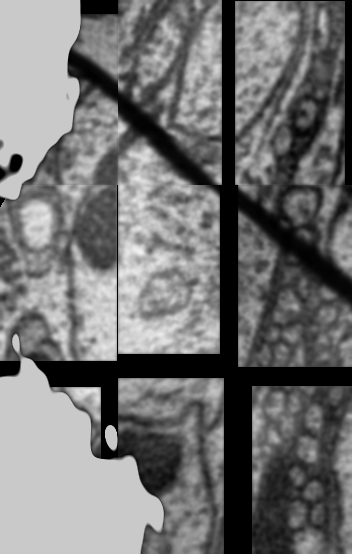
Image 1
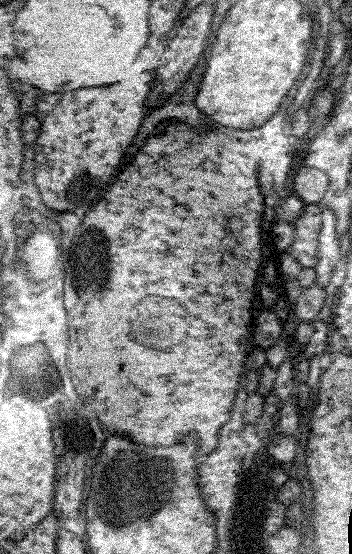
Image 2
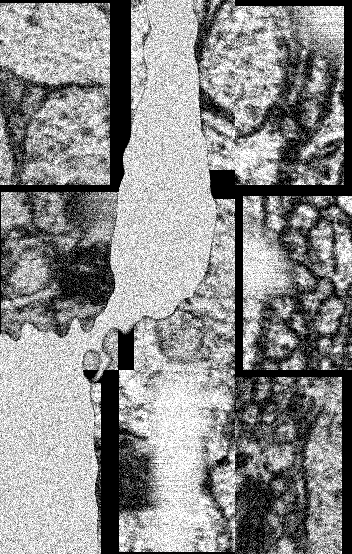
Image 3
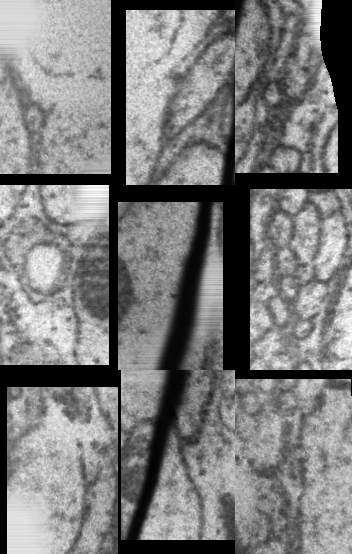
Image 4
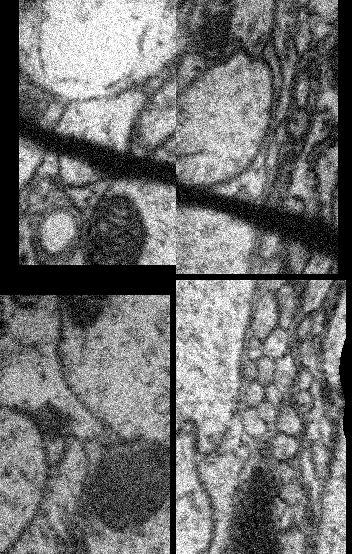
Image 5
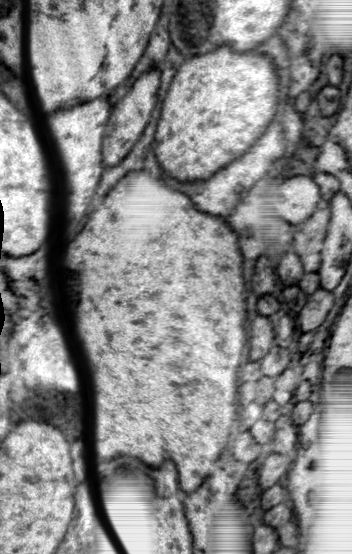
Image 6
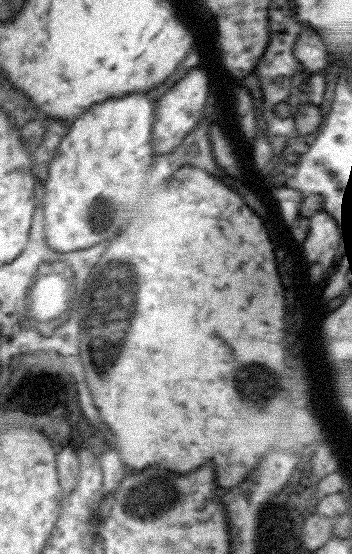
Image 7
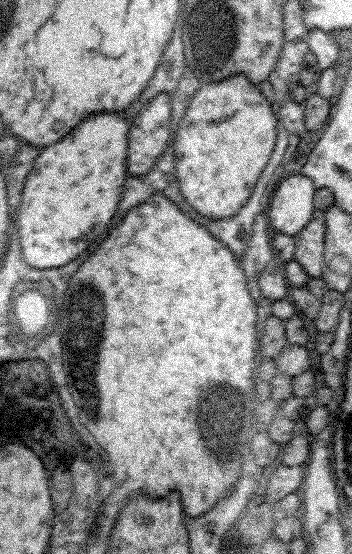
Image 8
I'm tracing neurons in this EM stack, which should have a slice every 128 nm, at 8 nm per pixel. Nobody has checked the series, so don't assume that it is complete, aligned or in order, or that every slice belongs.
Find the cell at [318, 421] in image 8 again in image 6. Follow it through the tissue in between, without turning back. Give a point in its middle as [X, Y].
[302, 412]

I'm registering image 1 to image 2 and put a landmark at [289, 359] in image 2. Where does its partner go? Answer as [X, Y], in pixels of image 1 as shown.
[310, 340]

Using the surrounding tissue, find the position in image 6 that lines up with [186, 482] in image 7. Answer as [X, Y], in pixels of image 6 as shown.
[154, 490]

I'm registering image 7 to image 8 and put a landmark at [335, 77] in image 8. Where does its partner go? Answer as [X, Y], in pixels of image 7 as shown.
[324, 88]

